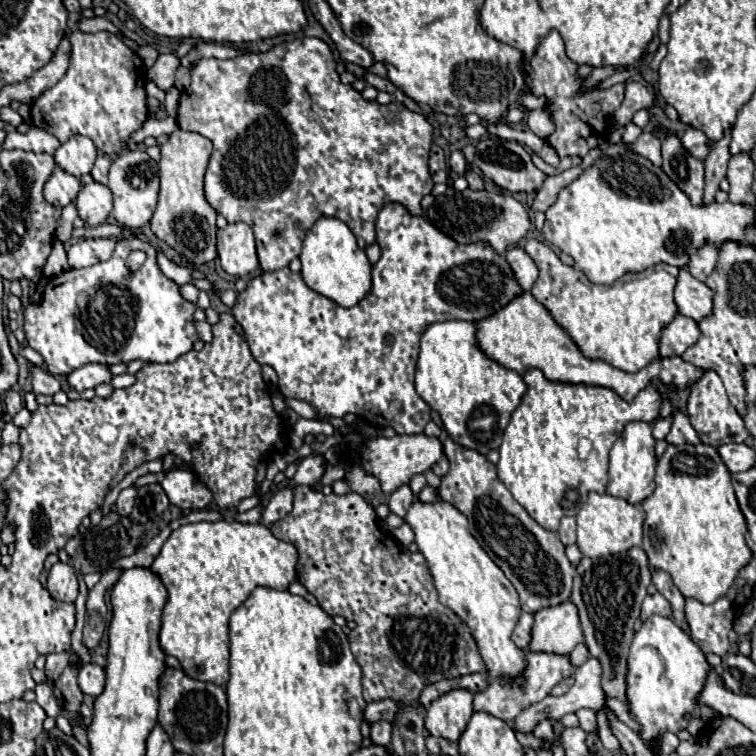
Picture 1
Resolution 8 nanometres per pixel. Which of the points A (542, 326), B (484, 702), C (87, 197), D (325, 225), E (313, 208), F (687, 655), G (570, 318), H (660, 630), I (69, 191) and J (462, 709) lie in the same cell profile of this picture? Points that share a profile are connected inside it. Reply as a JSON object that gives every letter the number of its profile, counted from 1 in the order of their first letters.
{"A":1,"B":2,"C":3,"D":4,"E":5,"F":6,"G":7,"H":6,"I":8,"J":9}

